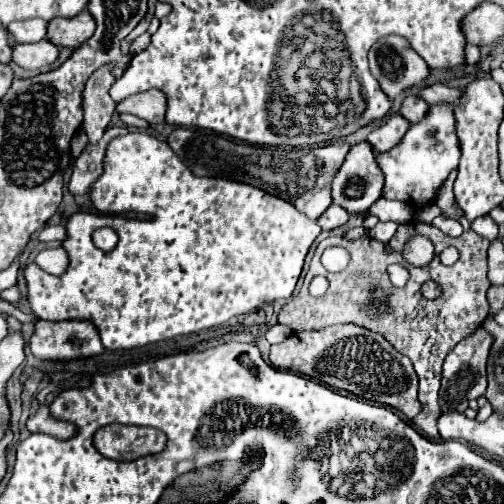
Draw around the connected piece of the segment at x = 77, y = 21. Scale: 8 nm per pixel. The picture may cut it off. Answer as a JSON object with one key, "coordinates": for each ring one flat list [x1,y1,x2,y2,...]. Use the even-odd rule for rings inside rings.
{"coordinates":[[82,10,74,18,54,18,48,22,46,38,60,48,78,48,94,34,94,18,88,10]]}

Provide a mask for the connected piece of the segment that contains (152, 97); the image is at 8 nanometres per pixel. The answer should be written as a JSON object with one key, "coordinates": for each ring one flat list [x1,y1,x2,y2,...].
{"coordinates":[[150,90,150,94,136,94,132,102,120,102,116,106,118,112,128,112,138,118,144,118,148,124,164,122,166,114,166,96,160,90]]}

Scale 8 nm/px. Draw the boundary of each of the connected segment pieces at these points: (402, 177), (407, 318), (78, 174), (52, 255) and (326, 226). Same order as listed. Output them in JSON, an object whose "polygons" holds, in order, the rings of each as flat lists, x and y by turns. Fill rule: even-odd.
{"polygons":[[[438,104,428,108,428,116,424,120,412,124,400,144,388,152,376,152,376,162,380,170,386,174,386,186,384,186,384,198,402,200,410,206,422,208,424,204,432,202,442,186,442,182,448,178,448,174,458,168,460,162,460,144,456,136,456,118,454,118,454,106,450,104]],[[408,222,402,224,396,234,392,236,392,240,388,242,394,248,394,254,386,254,384,252,384,244,364,236,360,240,346,240,342,236,330,236,326,240,322,240,314,252,314,258,310,262,310,270,304,278,304,284,298,292,296,298,292,298,278,314,278,322,290,326,294,332,300,330,320,330,332,324,356,324,362,328,368,328,372,332,382,334,384,338,388,338,390,344,394,344,394,348,402,354,406,354,412,362,414,362,414,370,418,374,420,380,420,388,418,388,418,400,422,404,422,410,418,416,412,418,412,422,432,440,438,440,438,428,436,428,436,420,440,418,440,404,438,404,438,390,440,390,440,374,442,374,442,362,446,358,446,354,464,338,470,336,478,326,482,326,482,322,488,316,488,300,486,300,486,290,490,288,490,280,488,280,488,264,486,264,486,250,490,246,490,240,478,236,474,230,466,230,462,236,458,238,450,238,446,234,442,234,438,228,434,228,432,224,424,224,424,222],[422,234,426,238,432,240,432,244,436,246,436,258,426,266,426,268,416,268,412,264,408,264,402,258,402,250,404,244,416,236],[328,246,344,246,352,260,348,264,346,270,332,274,328,272,322,264,320,264,320,256],[446,246,454,246,460,252,460,258,456,264,452,266,442,266,438,254,446,248],[392,262,400,262,408,268,410,272,410,280,406,284,406,288,396,288,392,286,390,278,388,278,388,264],[314,276,326,276,330,286,328,292,320,298,310,296,308,286,310,280],[426,280,434,280,442,286,442,296,434,298,434,300,426,300,420,292,420,286]],[[108,126,104,136,100,138,100,144,88,144,84,148,84,152,76,158,74,162,74,170,72,170,72,178,68,182,68,190,70,194,88,194,90,186,98,180,98,176,102,174,102,158,104,158,104,150,108,146,108,142,116,136,128,134,126,126]],[[62,246,42,250,34,262,50,274,62,274,68,268,68,252,64,252]],[[336,204,328,206,328,210,316,220,322,230,334,230,338,226,344,226,348,222,348,212]]]}

